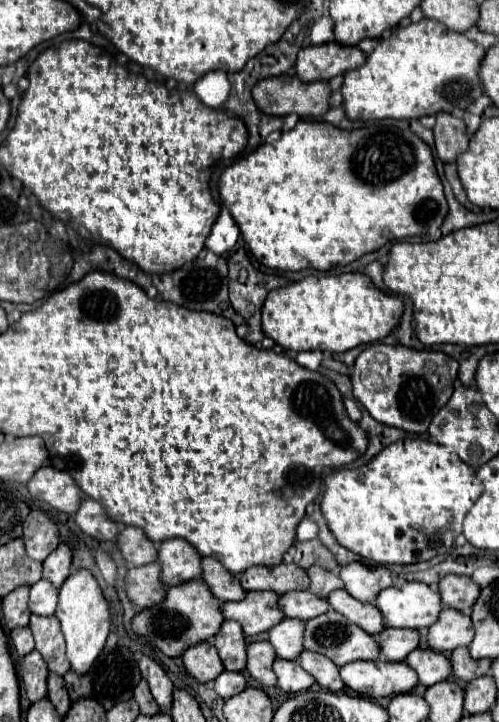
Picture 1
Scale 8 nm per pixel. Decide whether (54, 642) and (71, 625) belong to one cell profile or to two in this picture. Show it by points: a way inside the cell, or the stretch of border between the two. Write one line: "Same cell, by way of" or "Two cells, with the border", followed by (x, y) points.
Two cells, with the border (53, 616), (56, 616), (58, 618), (59, 624), (61, 625), (61, 630), (65, 639), (66, 659), (70, 662), (71, 670)

